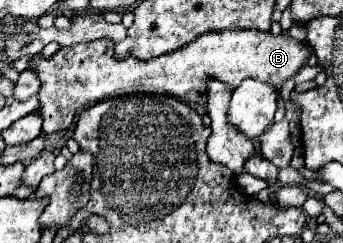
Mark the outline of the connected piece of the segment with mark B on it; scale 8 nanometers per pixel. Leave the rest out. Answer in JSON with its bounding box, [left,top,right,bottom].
[28,31,312,133]

